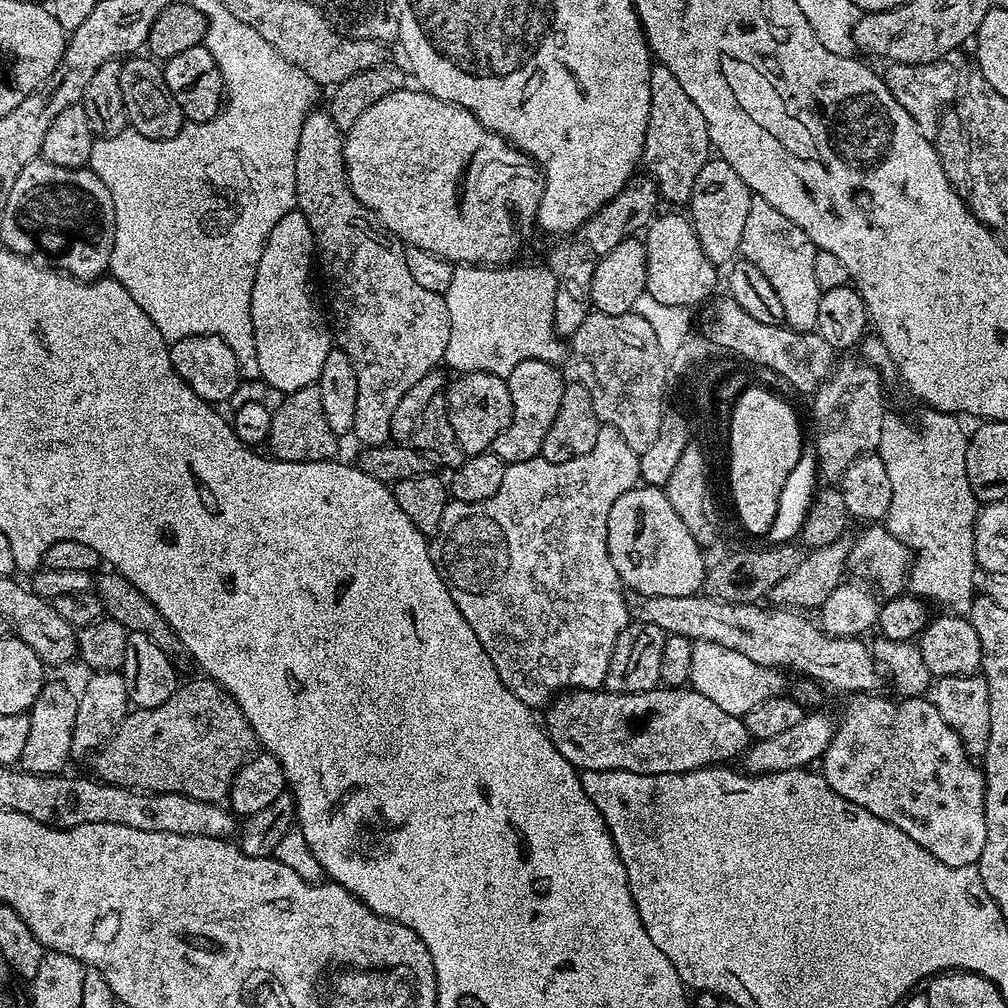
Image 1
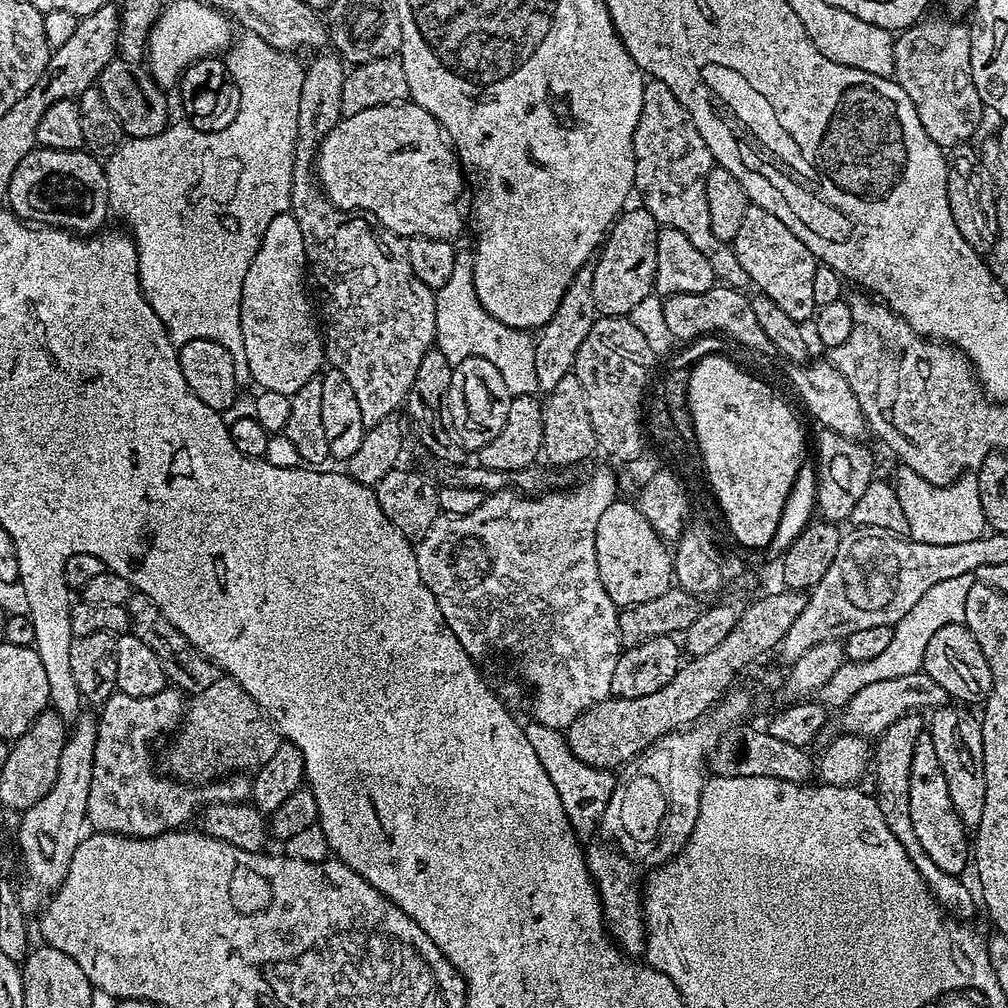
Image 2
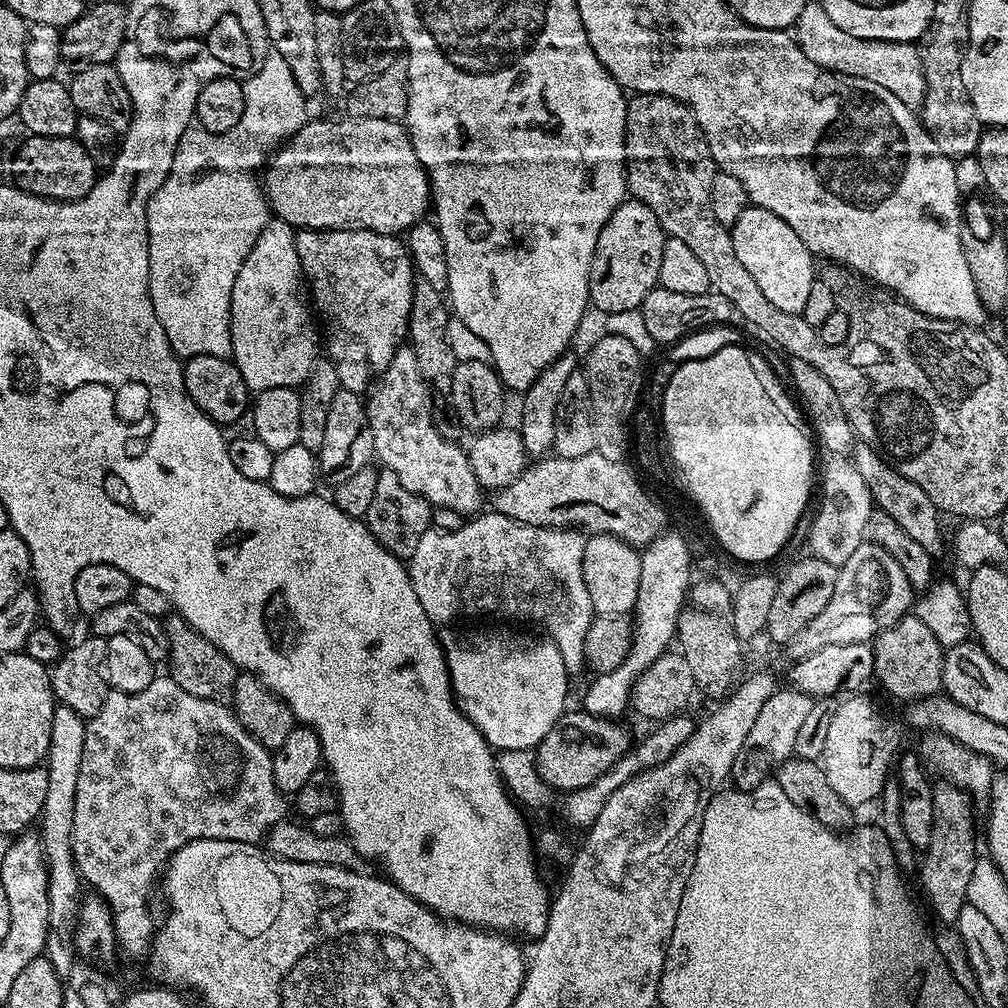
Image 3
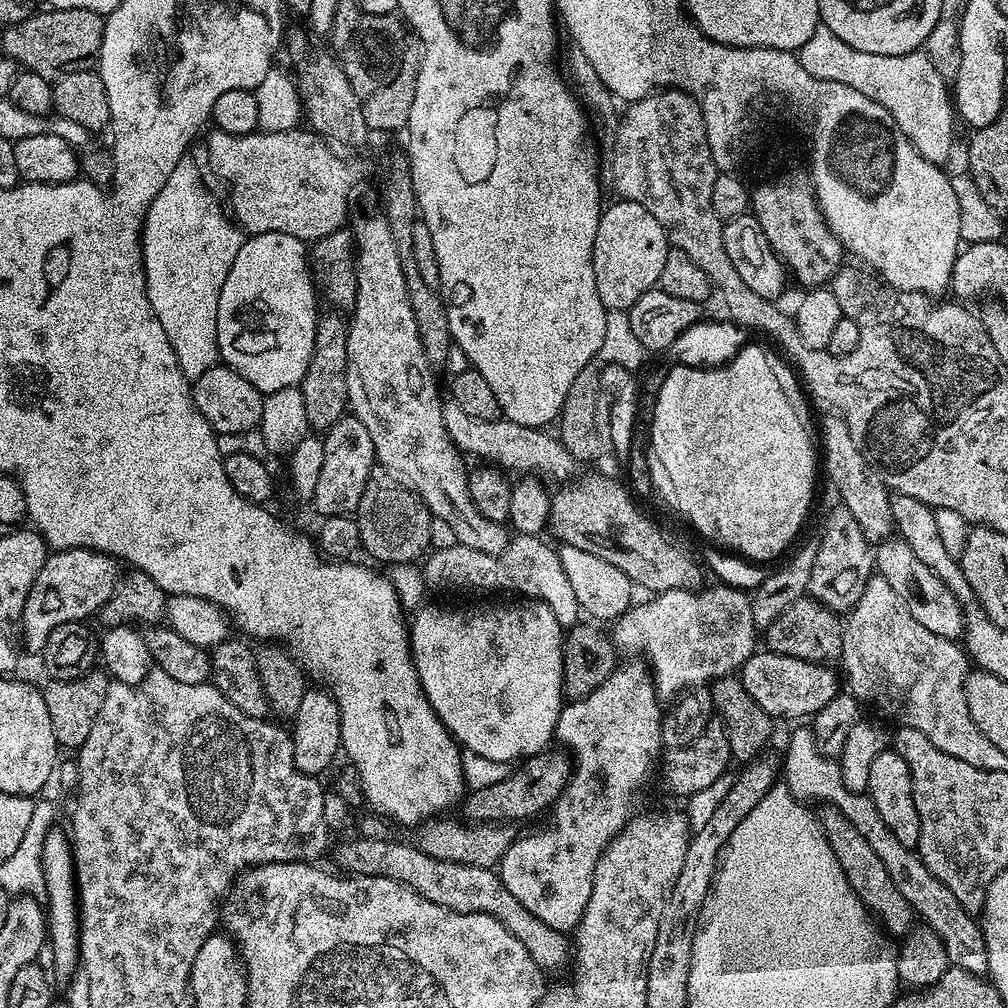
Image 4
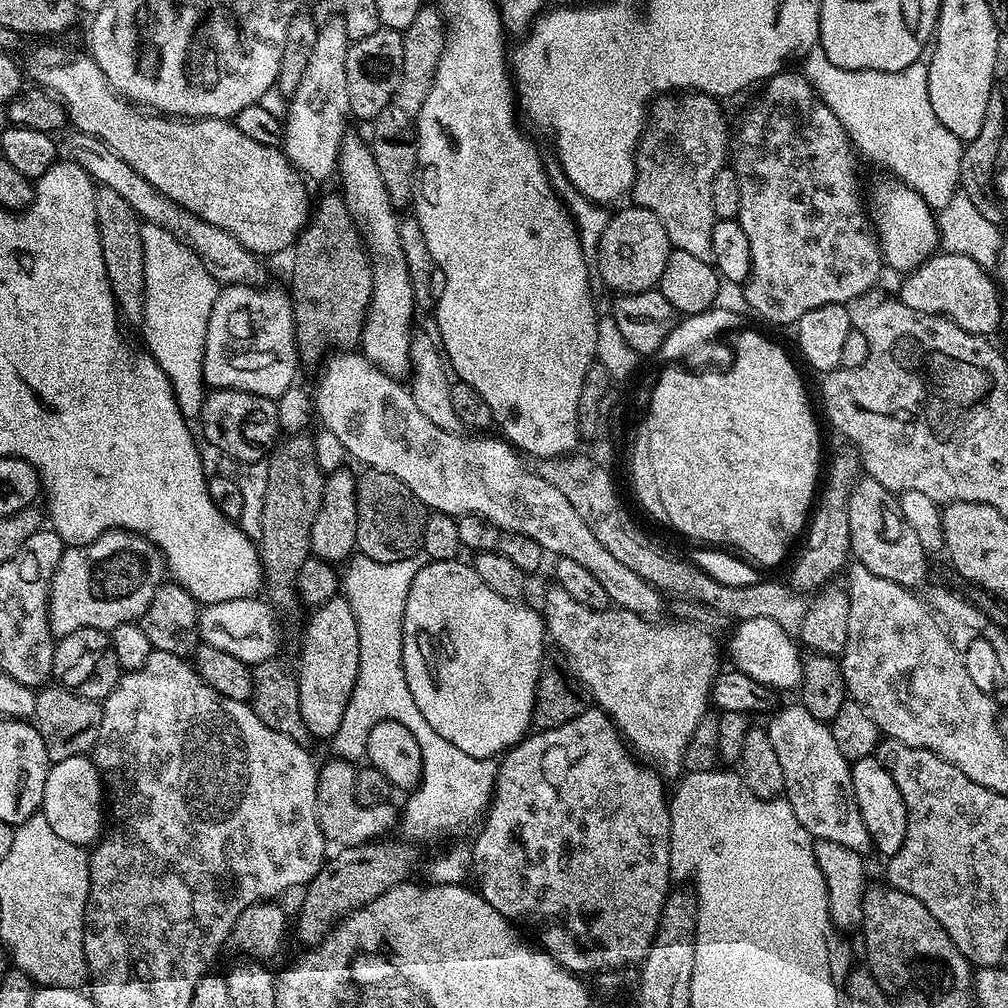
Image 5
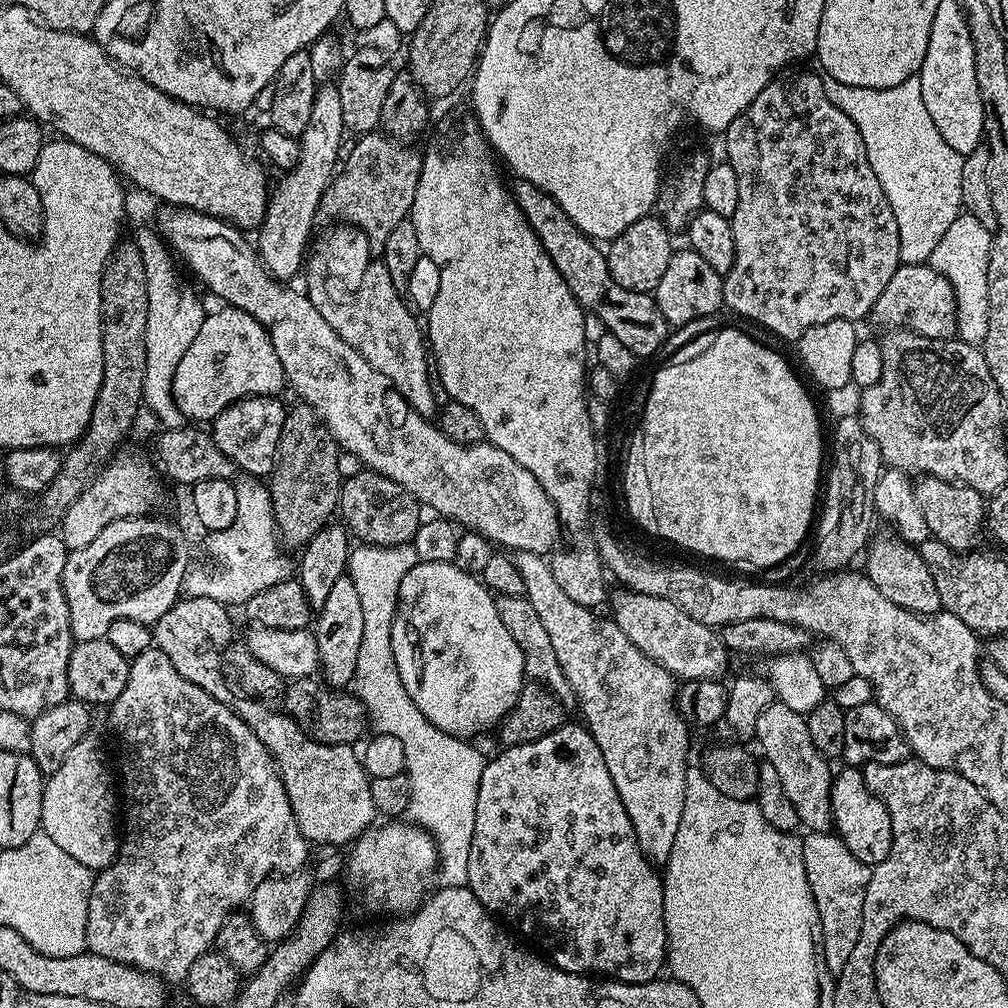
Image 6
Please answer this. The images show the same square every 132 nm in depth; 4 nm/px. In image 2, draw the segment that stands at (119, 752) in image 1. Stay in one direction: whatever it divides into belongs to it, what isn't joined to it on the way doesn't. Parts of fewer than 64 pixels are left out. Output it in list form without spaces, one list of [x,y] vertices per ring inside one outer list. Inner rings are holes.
[[[221,675],[207,690],[195,693],[185,703],[184,719],[178,731],[171,737],[172,745],[164,752],[164,768],[173,780],[189,786],[211,784],[213,780],[233,774],[248,774],[261,768],[278,750],[282,737],[276,730],[275,724],[265,716],[264,711],[238,686],[231,676]]]

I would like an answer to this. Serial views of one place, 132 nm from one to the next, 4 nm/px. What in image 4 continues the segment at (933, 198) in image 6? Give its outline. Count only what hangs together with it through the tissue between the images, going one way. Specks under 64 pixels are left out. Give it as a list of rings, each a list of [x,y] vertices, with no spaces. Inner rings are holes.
[[[820,23],[814,34],[810,34],[810,39],[799,48],[798,55],[806,74],[814,74],[814,78],[826,82],[842,82],[842,86],[852,86],[866,94],[866,98],[874,98],[874,102],[886,106],[902,134],[906,134],[922,158],[932,164],[947,165],[952,139],[956,136],[955,109],[948,82],[940,76],[925,51],[900,55],[865,54],[862,50],[854,50],[854,46],[846,46],[834,30]]]

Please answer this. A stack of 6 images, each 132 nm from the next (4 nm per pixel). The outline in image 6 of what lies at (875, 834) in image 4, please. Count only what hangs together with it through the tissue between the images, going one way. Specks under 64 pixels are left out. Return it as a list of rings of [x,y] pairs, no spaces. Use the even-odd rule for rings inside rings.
[[[774,702],[766,710],[762,710],[758,718],[758,726],[754,737],[755,743],[760,743],[764,751],[763,759],[782,778],[782,786],[786,789],[786,798],[794,802],[794,810],[798,810],[801,825],[808,832],[833,831],[832,823],[832,778],[834,768],[831,768],[829,757],[823,756],[814,746],[808,729],[808,721],[803,715],[790,710],[779,702]]]

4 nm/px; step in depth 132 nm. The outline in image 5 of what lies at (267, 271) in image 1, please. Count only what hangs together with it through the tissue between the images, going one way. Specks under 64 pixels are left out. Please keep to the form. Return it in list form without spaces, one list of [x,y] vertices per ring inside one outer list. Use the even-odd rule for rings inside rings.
[[[251,284],[221,287],[214,302],[214,310],[210,310],[210,322],[206,326],[204,383],[209,389],[241,388],[259,396],[279,398],[297,383],[296,315],[292,313],[291,295],[280,288],[272,288],[269,292],[264,290],[263,287]]]

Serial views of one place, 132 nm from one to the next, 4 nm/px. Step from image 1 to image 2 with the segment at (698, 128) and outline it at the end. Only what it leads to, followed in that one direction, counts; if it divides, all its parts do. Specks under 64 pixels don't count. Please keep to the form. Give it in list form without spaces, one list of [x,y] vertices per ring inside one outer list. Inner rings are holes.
[[[651,78],[644,81],[644,93],[642,94],[642,114],[638,118],[638,126],[634,130],[634,178],[636,179],[635,191],[640,192],[639,203],[650,214],[654,214],[656,223],[674,230],[682,230],[686,238],[690,238],[691,244],[706,257],[706,262],[714,270],[717,281],[729,288],[741,290],[749,287],[750,281],[746,270],[742,270],[742,262],[738,262],[736,252],[731,243],[719,240],[710,230],[710,210],[706,206],[706,182],[708,171],[714,166],[714,161],[698,126],[694,126],[694,118],[674,98],[670,86],[666,82]]]

